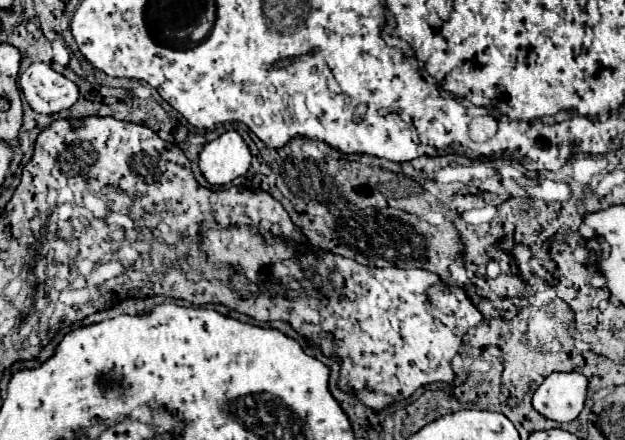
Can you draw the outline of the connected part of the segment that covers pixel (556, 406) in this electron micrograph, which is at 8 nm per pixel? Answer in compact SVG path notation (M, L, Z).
M554 372L534 392L532 406L554 422L572 422L584 408L588 380L578 372Z

